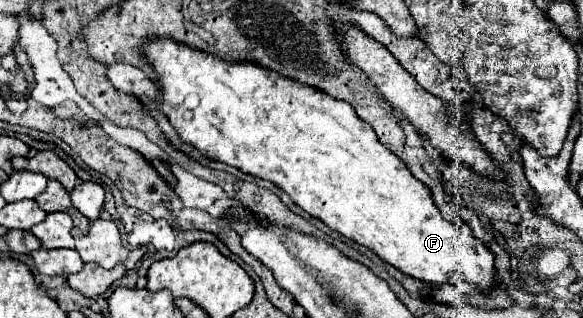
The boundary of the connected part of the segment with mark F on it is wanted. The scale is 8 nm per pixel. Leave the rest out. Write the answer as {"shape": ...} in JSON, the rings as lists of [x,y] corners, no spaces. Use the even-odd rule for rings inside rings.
{"shape":[[[147,39],[147,43],[143,43],[143,57],[155,71],[153,81],[159,85],[161,93],[157,103],[159,111],[167,115],[179,137],[205,157],[275,183],[305,213],[371,249],[409,277],[433,285],[467,281],[485,287],[485,291],[495,283],[495,257],[491,251],[473,237],[467,223],[459,227],[441,217],[431,191],[411,175],[401,159],[381,145],[373,127],[359,119],[349,103],[331,99],[331,95],[315,91],[315,87],[283,79],[279,73],[271,77],[267,67],[255,63],[227,63],[217,55],[207,55],[207,51],[171,43],[171,39]]]}

